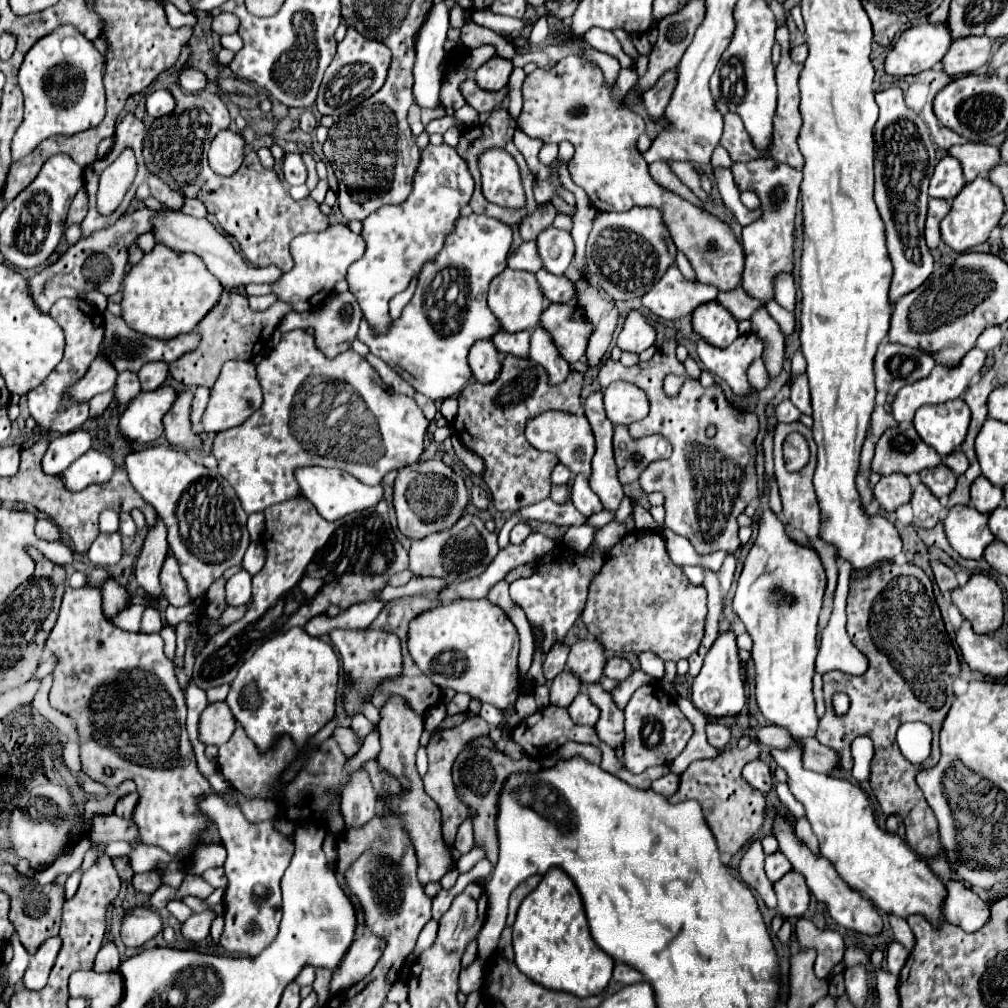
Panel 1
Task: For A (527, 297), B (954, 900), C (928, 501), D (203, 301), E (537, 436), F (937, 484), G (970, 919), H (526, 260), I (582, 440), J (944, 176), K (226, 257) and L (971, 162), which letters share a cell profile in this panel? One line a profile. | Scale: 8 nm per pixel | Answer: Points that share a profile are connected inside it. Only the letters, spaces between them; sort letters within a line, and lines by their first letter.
A
B G
C
D
E I
F
H
J
K
L

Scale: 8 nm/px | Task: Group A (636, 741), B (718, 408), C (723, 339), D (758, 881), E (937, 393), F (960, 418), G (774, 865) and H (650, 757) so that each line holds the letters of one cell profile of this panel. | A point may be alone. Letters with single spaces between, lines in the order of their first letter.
A H
B
C
D
E
F
G

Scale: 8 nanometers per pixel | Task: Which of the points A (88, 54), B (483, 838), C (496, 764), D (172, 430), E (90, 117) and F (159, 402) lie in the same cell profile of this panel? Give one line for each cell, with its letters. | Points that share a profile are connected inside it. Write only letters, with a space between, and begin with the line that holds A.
A E
B C
D
F

